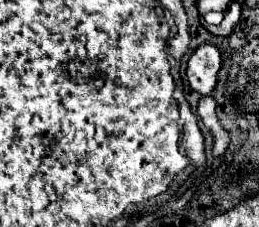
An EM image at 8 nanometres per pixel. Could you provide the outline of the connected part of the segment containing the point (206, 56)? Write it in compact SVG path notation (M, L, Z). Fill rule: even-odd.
M214 44L198 46L198 50L190 56L186 68L190 88L202 96L210 96L218 84L220 66L222 66L222 58Z

